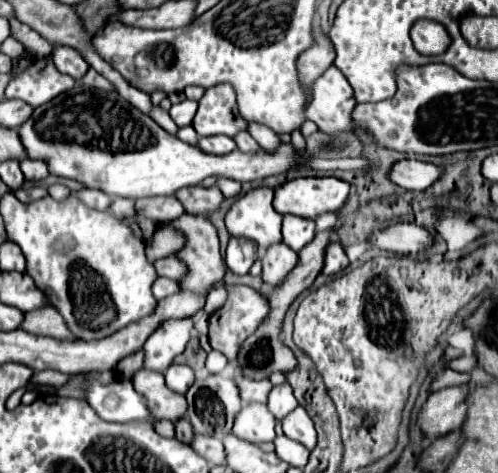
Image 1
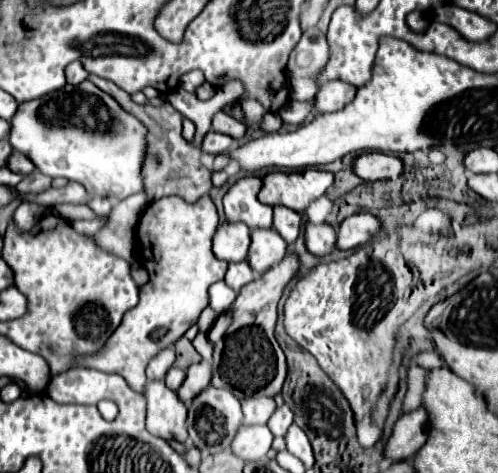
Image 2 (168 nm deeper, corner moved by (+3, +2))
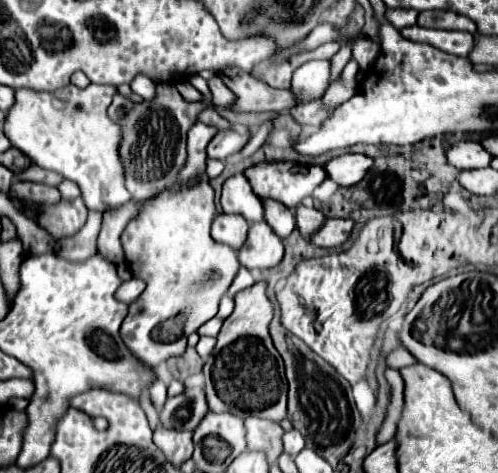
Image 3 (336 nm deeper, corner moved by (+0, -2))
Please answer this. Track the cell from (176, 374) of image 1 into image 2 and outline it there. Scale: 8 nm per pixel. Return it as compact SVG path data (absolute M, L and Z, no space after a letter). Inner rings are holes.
M172 367L172 369L166 373L166 379L164 379L164 381L166 381L166 385L168 385L172 391L176 391L176 389L182 385L184 377L186 377L186 371Z

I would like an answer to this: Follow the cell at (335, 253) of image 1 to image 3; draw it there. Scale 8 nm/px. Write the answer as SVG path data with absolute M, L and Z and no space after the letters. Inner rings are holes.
M301 205L297 209L297 229L301 231L303 237L311 237L317 231L317 227L323 227L323 223L325 223L325 217L315 207Z

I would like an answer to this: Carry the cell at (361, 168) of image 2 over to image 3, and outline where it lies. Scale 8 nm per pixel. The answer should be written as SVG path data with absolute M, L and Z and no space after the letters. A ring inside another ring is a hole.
M341 155L325 165L327 175L343 187L357 185L373 167L373 159L367 155Z

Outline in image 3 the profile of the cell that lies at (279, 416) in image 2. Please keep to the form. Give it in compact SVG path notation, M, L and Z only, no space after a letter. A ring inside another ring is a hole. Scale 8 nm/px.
M295 429L285 431L285 433L283 433L283 447L285 447L285 451L287 451L289 455L295 457L295 455L305 447L305 439L303 439L301 433L295 431Z

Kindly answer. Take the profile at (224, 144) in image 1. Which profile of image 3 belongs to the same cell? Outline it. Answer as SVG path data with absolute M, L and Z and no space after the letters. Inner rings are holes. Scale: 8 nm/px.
M219 131L207 145L209 159L223 161L225 157L237 153L243 149L243 145L249 141L251 133L237 133L237 131Z

